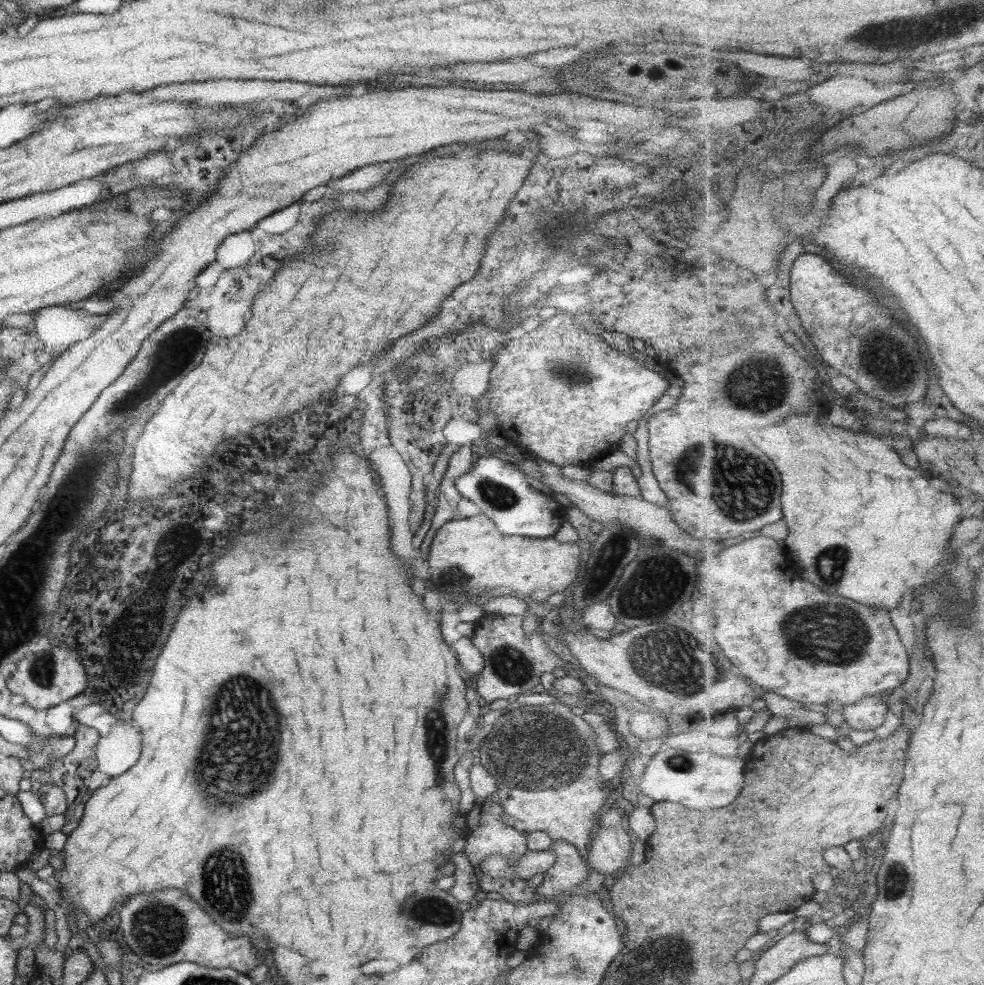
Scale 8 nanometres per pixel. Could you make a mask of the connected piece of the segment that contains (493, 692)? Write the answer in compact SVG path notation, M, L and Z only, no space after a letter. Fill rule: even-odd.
M499 614L495 617L494 615L487 615L473 622L473 634L470 639L472 645L481 653L484 665L478 672L472 694L473 699L478 700L484 708L494 700L510 700L517 695L528 693L528 690L539 682L542 672L551 673L554 668L565 668L561 659L556 654L551 653L551 649L542 641L539 629L532 632L529 637L523 635L525 633L521 629L522 619L523 617L519 615Z

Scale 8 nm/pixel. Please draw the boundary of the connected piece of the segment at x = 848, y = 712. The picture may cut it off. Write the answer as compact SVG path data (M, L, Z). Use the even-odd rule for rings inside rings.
M886 695L866 696L853 704L845 704L841 711L845 716L845 726L857 730L875 730L883 726L889 706Z

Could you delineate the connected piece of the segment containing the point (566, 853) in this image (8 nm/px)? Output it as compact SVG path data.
M563 840L552 842L549 850L555 854L555 861L542 873L543 882L536 887L536 897L562 899L576 893L579 883L588 876L588 868L583 864L580 854Z

